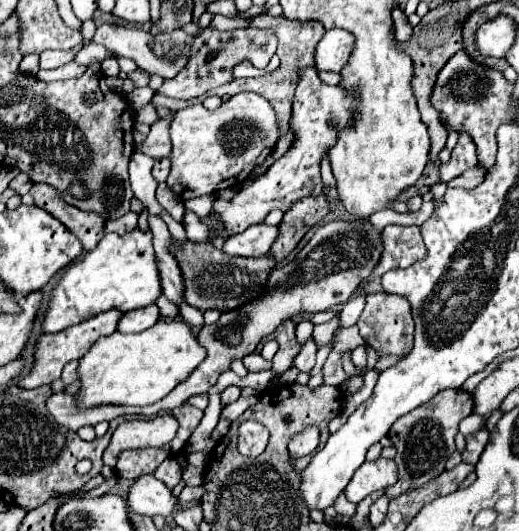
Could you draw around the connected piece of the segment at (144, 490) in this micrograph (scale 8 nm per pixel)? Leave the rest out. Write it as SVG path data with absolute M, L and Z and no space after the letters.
M151 473L139 475L135 483L129 487L127 503L135 513L143 515L171 515L175 511L177 499L171 495L171 489L165 489L159 479L155 479Z

